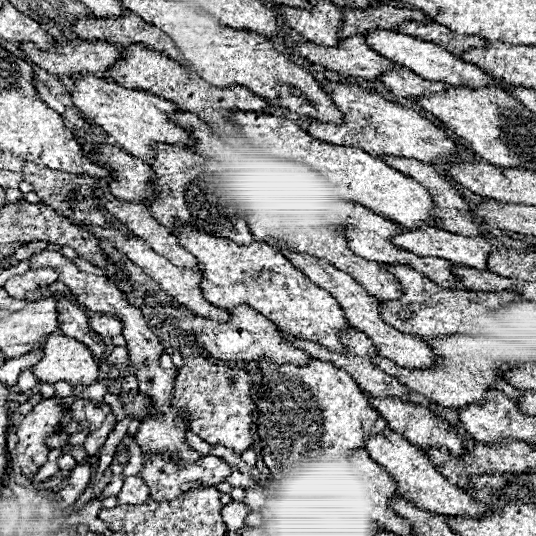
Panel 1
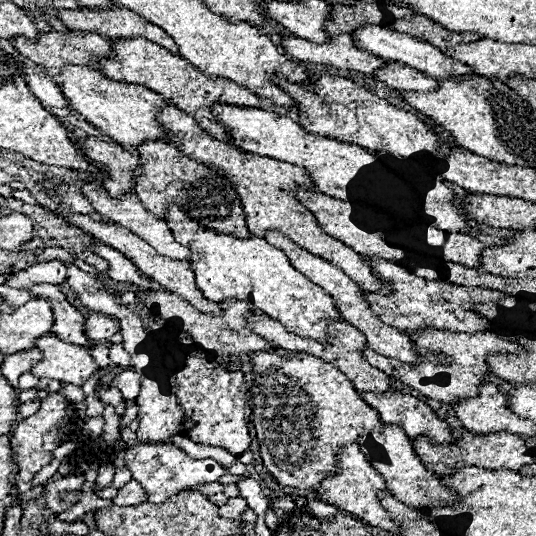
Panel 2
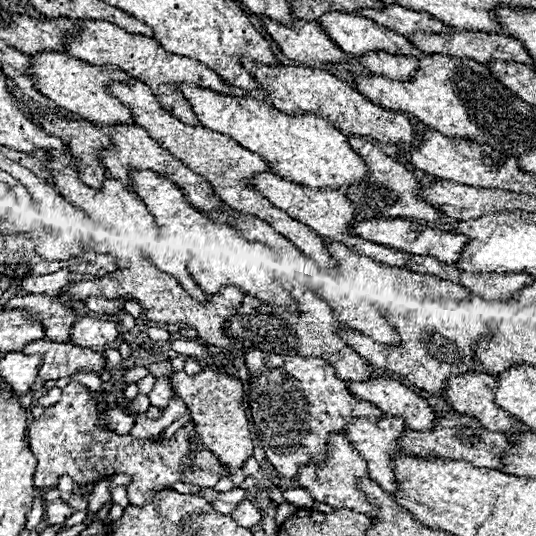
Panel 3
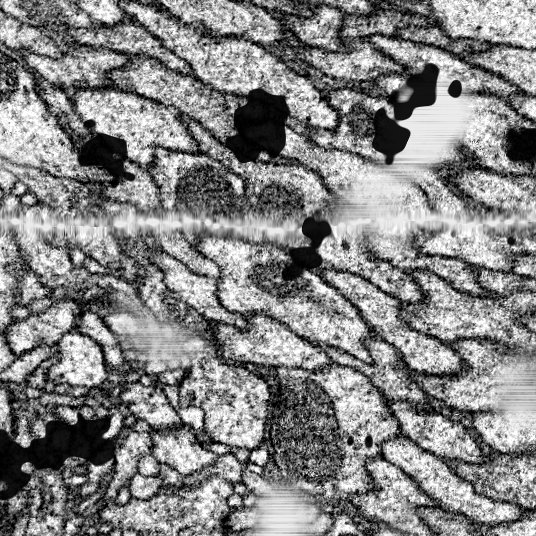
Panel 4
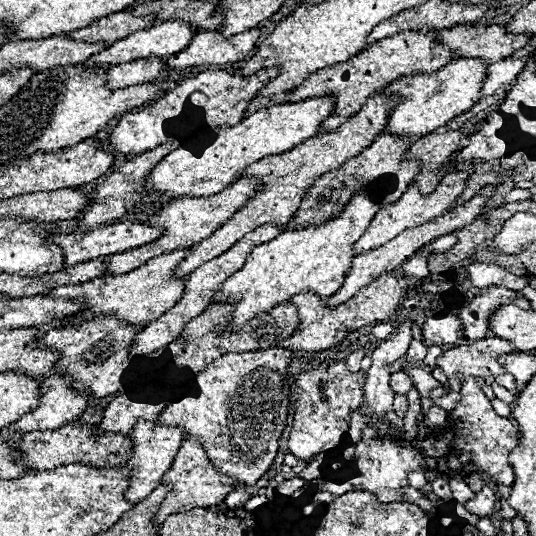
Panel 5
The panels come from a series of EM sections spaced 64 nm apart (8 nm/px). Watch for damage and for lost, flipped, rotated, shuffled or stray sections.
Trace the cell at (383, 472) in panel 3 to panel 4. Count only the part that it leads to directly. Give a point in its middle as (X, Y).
(451, 493)

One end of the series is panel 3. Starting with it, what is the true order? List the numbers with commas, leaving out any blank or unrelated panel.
3, 5, 2, 1, 4

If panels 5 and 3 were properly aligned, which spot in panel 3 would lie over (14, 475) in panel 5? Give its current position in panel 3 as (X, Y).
(528, 476)

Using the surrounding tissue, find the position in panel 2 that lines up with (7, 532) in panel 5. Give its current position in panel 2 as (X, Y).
(528, 532)

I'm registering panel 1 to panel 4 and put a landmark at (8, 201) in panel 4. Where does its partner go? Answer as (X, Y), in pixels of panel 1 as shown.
(17, 199)

